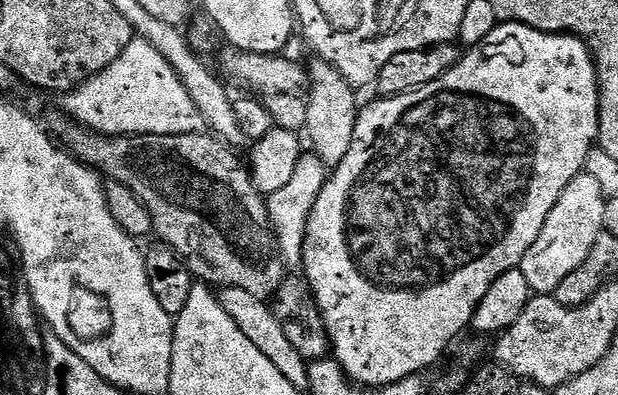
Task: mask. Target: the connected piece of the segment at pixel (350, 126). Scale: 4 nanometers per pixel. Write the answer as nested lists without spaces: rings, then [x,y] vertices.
[[[325,59],[326,61],[314,61],[311,65],[308,65],[308,96],[306,97],[306,106],[308,107],[308,119],[306,120],[306,127],[304,130],[305,136],[308,138],[310,136],[310,141],[314,144],[313,152],[321,158],[327,167],[333,167],[340,163],[340,159],[344,159],[344,155],[348,155],[348,147],[352,147],[352,139],[356,135],[356,123],[358,122],[358,115],[360,112],[360,104],[358,105],[358,97],[356,94],[355,86],[351,85],[349,81],[346,80],[346,76],[343,75],[336,66],[334,66],[333,60]]]

